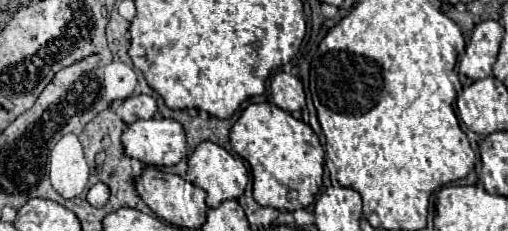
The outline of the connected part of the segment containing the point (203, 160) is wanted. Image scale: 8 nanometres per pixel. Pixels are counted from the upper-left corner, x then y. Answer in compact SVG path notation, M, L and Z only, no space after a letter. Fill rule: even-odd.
M202 141L194 153L188 157L188 173L186 179L194 183L196 187L202 187L206 191L206 205L218 207L226 199L238 199L242 197L246 183L248 183L248 169L242 159L232 157L226 149L212 141Z

